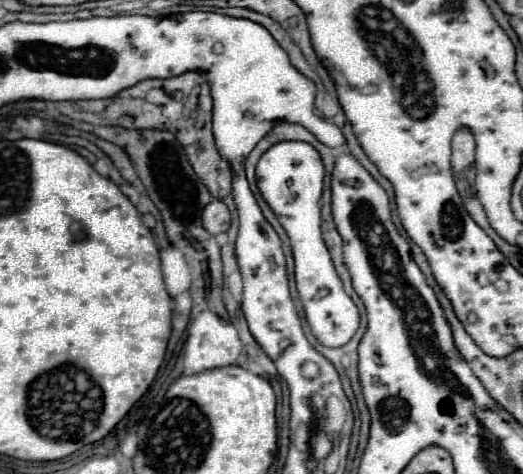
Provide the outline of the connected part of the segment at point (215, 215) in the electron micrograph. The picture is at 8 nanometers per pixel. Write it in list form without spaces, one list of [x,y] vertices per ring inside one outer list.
[[[213,201],[203,209],[203,227],[211,235],[219,235],[229,229],[229,211],[221,201]]]

